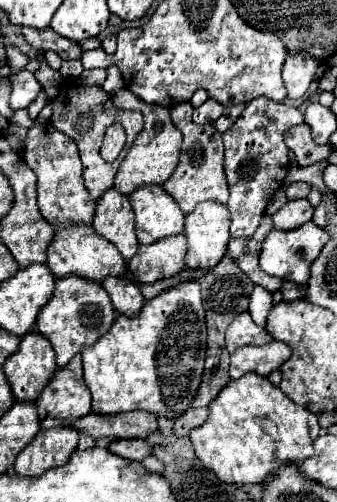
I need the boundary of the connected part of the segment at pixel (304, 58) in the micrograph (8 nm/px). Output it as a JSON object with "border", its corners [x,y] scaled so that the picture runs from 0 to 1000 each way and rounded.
{"border":[[[884,104],[884,108],[861,108],[843,124],[843,139],[837,139],[837,159],[849,167],[855,179],[855,195],[884,199],[908,187],[932,143],[944,135],[944,120],[926,116],[914,104]]]}

